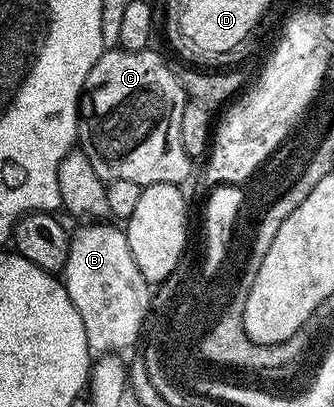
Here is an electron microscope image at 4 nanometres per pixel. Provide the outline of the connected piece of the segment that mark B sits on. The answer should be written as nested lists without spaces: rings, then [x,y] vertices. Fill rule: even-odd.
[[[95,220],[83,224],[79,231],[71,234],[71,247],[67,263],[61,271],[61,281],[69,292],[69,300],[73,300],[73,308],[77,308],[77,316],[81,316],[81,324],[85,324],[87,344],[96,355],[102,356],[112,352],[124,352],[131,345],[140,341],[143,325],[151,308],[153,290],[141,276],[141,268],[137,268],[137,260],[133,260],[133,252],[129,252],[129,240],[122,229],[115,226],[103,226],[102,221]]]

